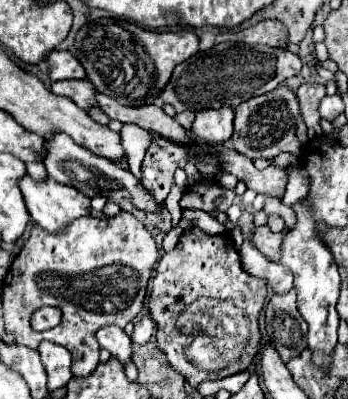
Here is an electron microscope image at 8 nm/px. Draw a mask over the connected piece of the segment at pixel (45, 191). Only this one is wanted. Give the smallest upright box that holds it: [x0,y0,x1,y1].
[20,176,90,234]

